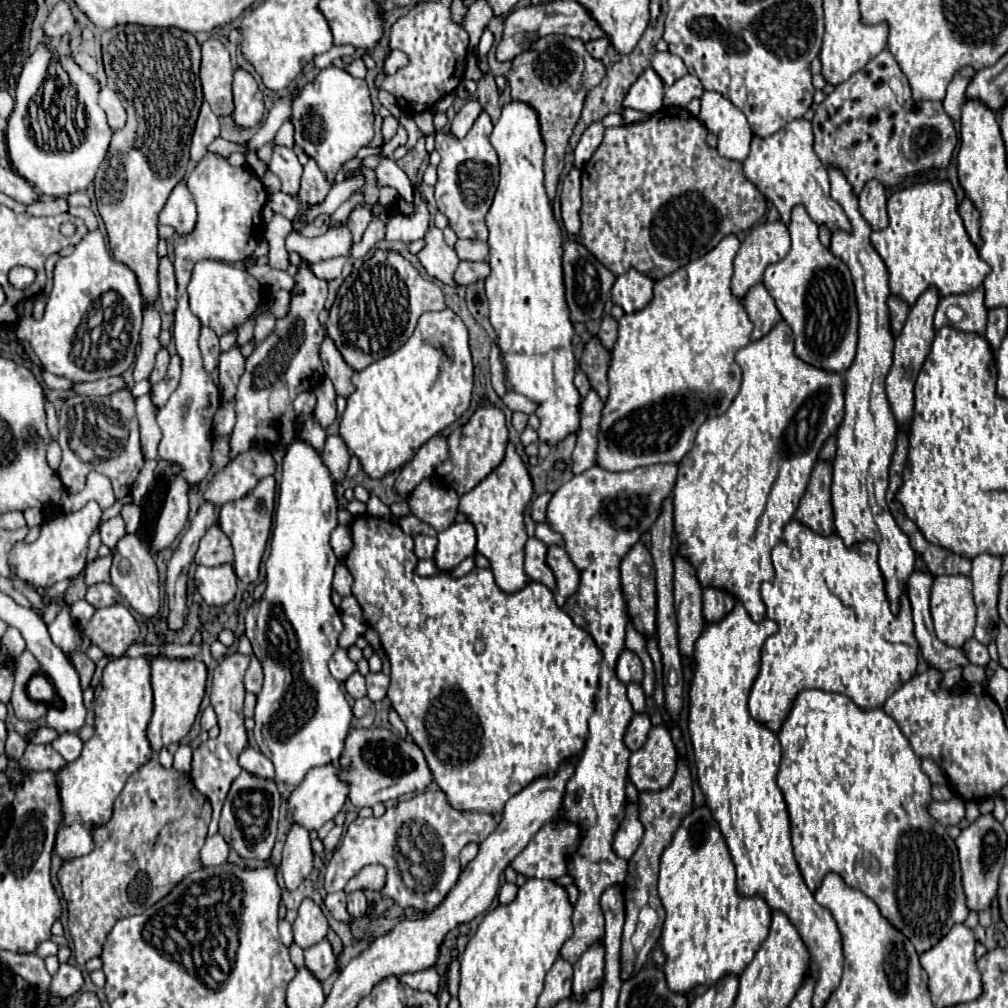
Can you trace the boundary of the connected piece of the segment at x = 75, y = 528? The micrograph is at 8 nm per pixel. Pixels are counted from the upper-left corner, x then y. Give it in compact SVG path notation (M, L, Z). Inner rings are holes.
M88 501L80 511L64 513L62 509L54 509L46 513L46 519L40 527L40 535L34 543L16 543L10 553L10 565L14 567L14 573L18 579L26 581L32 587L50 587L58 581L78 577L82 569L86 567L88 557L88 539L94 533L94 529L100 525L102 509L96 501Z

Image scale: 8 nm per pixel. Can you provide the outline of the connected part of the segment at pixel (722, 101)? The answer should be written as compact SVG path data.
M706 91L700 101L702 109L698 119L718 137L718 153L732 161L744 161L752 141L752 131L744 113L716 91Z

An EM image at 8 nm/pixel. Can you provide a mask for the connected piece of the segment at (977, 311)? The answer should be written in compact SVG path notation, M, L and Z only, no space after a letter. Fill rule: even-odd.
M978 287L978 289L974 289L970 293L962 293L962 295L942 297L940 299L940 305L938 305L938 311L936 311L936 317L934 317L934 327L936 329L948 325L948 319L946 319L946 313L944 311L950 305L958 305L966 313L966 317L956 325L960 331L978 333L978 335L982 335L986 331L986 315L988 315L988 309L984 305L984 287Z

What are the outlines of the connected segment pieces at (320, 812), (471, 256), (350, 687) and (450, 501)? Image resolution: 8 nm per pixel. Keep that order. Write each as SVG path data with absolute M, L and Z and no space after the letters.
M328 763L322 767L316 767L308 773L308 777L292 791L290 799L288 799L288 807L290 807L290 821L292 823L300 823L306 829L320 829L326 821L334 819L334 815L342 809L346 797L350 791L350 783L348 781L340 781L340 767L336 763Z
M458 239L456 253L460 259L466 259L466 261L488 261L490 247L486 241L480 241L480 239Z
M358 671L352 673L352 675L346 679L344 687L346 687L348 695L354 697L354 699L360 699L360 697L366 695L366 683L364 683L364 677L362 677Z
M424 479L408 497L410 511L424 523L432 525L438 533L448 529L458 515L460 497L452 489L434 487L430 479Z

